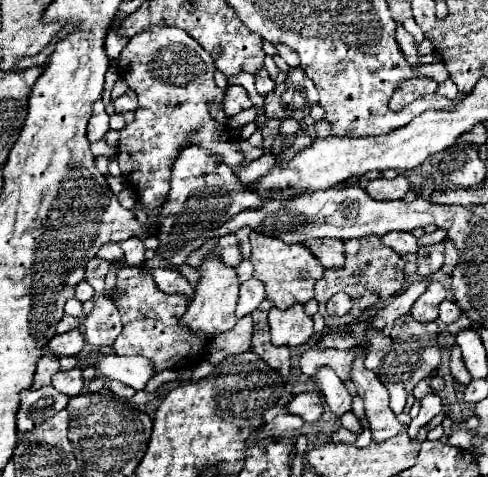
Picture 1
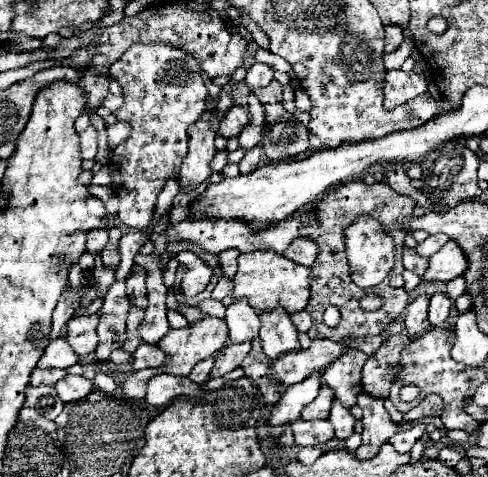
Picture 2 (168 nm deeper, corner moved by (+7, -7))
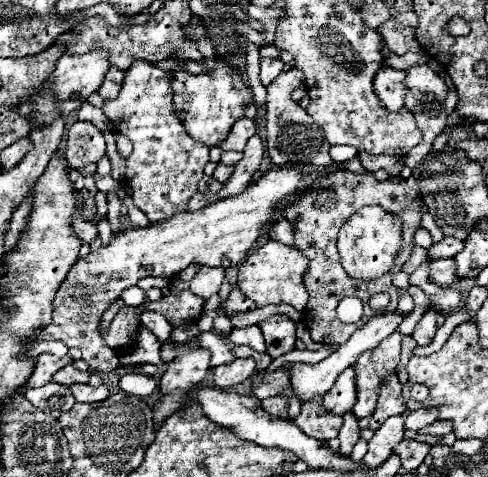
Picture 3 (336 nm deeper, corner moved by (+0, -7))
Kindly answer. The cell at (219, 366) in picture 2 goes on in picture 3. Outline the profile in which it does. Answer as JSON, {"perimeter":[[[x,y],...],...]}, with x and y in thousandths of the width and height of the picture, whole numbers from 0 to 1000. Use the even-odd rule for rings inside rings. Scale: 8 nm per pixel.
{"perimeter":[[[488,751],[471,763],[455,763],[439,776],[439,805],[451,818],[463,818],[471,809],[496,805],[508,792],[516,792],[525,780],[525,763],[516,751]]]}

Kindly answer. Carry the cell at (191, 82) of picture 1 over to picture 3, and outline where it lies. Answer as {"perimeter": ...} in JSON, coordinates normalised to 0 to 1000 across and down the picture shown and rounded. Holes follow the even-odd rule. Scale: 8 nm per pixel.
{"perimeter":[[[307,130],[270,134],[258,147],[246,197],[238,210],[213,210],[209,235],[234,260],[234,273],[254,281],[275,302],[270,327],[258,335],[258,390],[270,398],[275,428],[303,461],[328,465],[361,444],[381,444],[385,423],[402,403],[406,377],[418,369],[430,310],[389,289],[352,231],[352,184],[344,151]]]}

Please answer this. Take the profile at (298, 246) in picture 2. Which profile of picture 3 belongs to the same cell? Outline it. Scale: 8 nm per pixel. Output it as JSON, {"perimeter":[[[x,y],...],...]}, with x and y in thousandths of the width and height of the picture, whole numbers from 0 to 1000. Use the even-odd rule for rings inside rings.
{"perimeter":[[[566,457],[557,465],[557,478],[549,482],[549,495],[553,503],[570,503],[578,512],[590,512],[590,516],[602,516],[602,478],[598,470],[586,461],[586,457]]]}

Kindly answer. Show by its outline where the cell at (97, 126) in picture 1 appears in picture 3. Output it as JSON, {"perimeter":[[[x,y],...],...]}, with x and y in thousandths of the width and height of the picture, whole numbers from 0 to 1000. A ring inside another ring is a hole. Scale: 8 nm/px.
{"perimeter":[[[152,256],[139,273],[135,335],[148,352],[168,352],[184,340],[201,340],[217,323],[217,298],[209,277],[180,256]]]}

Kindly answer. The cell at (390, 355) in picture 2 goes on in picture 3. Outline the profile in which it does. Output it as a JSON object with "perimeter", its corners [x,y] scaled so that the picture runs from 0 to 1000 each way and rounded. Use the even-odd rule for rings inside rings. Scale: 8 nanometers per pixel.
{"perimeter":[[[803,788],[803,797],[791,797],[783,805],[775,851],[770,851],[770,864],[762,868],[754,897],[770,906],[791,876],[807,868],[824,868],[828,860],[832,860],[832,843],[824,834],[824,805],[816,801],[816,788]]]}

